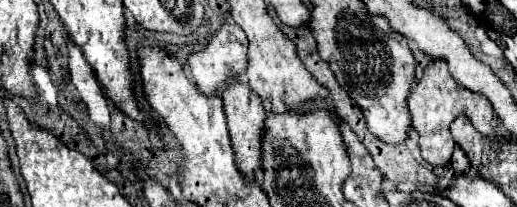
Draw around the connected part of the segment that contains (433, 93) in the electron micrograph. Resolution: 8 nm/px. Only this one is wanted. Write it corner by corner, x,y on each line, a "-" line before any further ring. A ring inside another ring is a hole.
433,60
429,66
425,66
421,80
417,86
413,86
409,100
407,100
411,118
413,118
413,128
419,132
419,146
421,146
421,156
433,164
433,166
445,166
451,160
453,154
453,136
449,132
449,124
459,116
465,114
471,124
485,136
495,136
495,130
489,126
489,120
493,118
493,108
485,96
477,92
469,92
469,88
459,86
457,80
447,70
445,60

